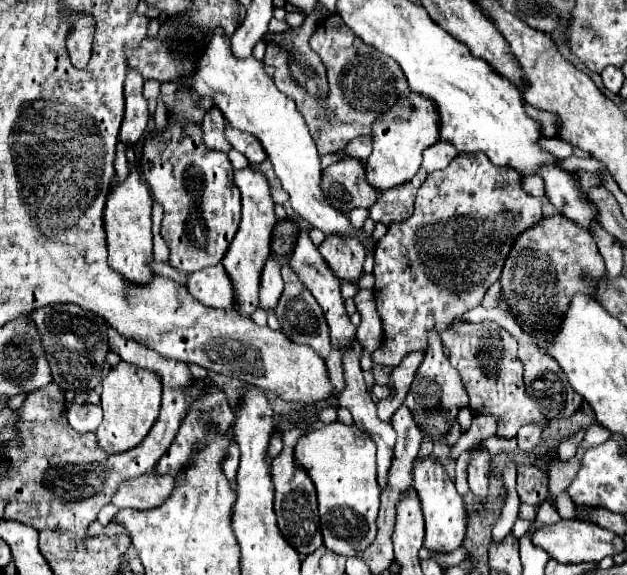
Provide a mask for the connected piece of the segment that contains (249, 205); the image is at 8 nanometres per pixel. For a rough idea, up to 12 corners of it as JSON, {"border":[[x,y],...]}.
{"border":[[234,171],[242,221],[222,265],[238,311],[258,303],[274,201],[262,171]]}

